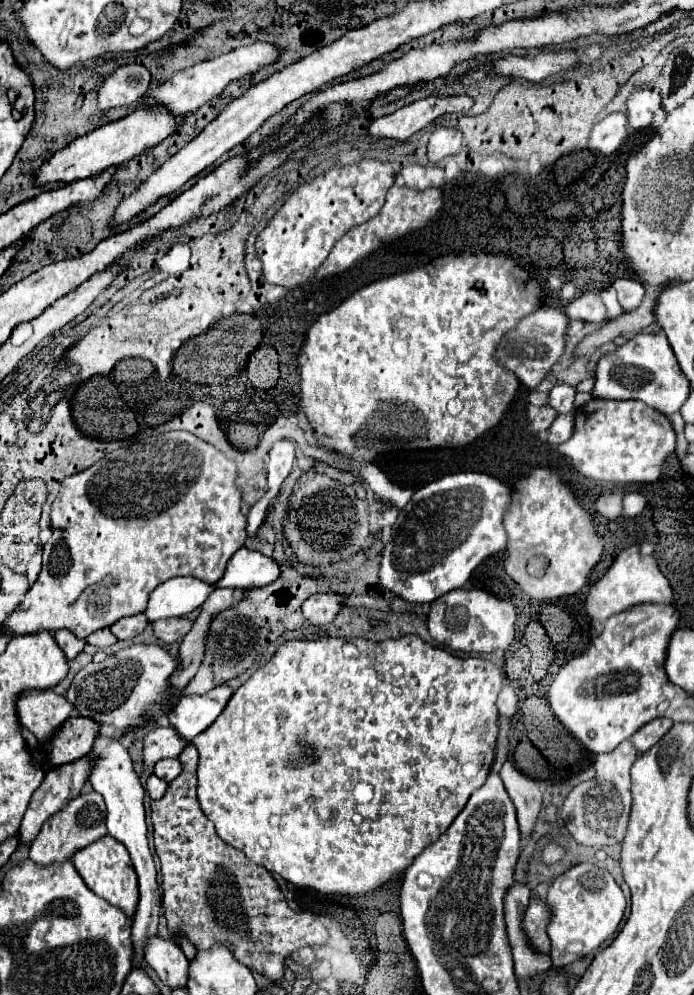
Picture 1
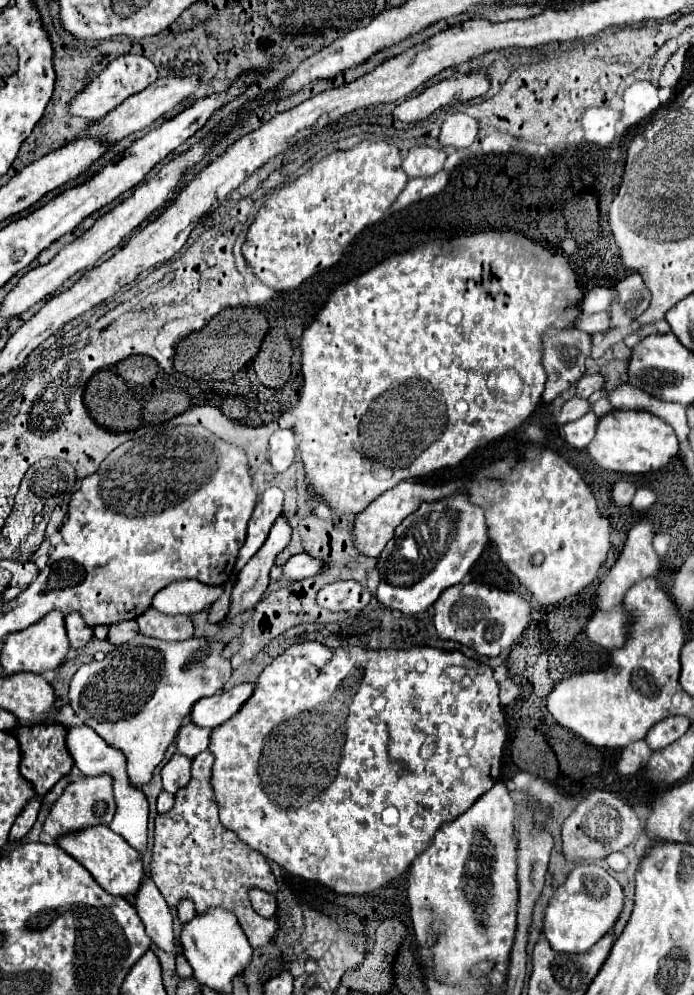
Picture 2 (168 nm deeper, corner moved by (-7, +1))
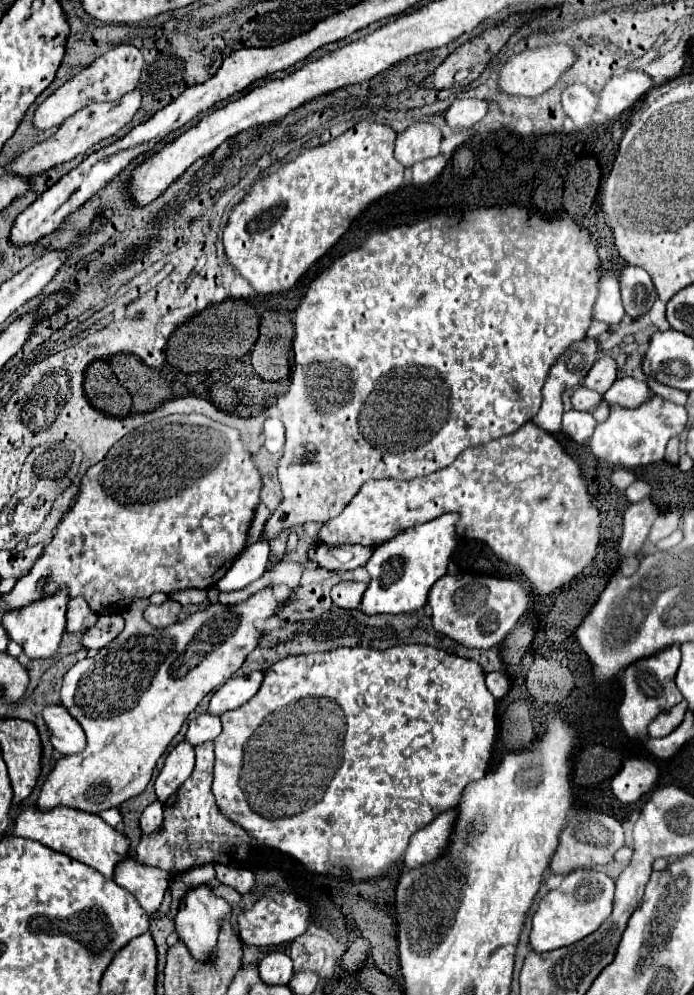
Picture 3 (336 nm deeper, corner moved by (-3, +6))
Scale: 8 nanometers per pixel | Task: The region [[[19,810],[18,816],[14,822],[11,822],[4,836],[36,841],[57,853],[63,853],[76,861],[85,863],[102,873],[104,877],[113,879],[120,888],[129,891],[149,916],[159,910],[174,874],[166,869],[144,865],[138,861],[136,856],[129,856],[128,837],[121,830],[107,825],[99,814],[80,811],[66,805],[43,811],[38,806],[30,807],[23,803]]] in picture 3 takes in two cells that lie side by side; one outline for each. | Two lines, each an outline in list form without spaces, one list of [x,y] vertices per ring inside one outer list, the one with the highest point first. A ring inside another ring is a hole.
[[[21,804],[18,816],[11,822],[4,836],[22,837],[36,841],[41,845],[68,855],[76,861],[85,863],[99,871],[104,877],[114,876],[114,869],[122,859],[129,857],[129,839],[121,830],[107,825],[99,814],[80,811],[79,809],[59,805],[49,811],[43,811],[38,806],[30,807]]]
[[[136,856],[126,857],[116,864],[114,876],[111,877],[114,883],[135,897],[136,902],[149,916],[159,910],[165,891],[169,889],[170,880],[173,878],[171,871],[144,865]]]

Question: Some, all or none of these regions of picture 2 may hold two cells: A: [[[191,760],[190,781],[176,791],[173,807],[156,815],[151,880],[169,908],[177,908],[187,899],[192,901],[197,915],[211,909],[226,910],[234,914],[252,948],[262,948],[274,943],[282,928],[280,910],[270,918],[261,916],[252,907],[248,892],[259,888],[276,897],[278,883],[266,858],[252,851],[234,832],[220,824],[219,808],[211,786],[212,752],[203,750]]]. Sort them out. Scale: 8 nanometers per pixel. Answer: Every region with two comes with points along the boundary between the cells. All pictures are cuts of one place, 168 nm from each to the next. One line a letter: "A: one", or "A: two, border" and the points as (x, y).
A: one

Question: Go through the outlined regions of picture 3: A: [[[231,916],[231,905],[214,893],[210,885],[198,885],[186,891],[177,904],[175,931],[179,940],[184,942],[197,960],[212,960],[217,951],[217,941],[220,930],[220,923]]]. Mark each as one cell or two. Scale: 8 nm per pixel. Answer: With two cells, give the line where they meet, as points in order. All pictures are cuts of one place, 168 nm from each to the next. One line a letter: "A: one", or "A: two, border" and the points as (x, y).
A: one

